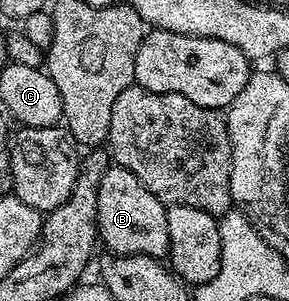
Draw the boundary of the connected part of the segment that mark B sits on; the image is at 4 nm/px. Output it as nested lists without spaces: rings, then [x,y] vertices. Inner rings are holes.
[[[113,164],[102,174],[98,191],[92,194],[94,211],[98,213],[98,237],[110,254],[139,254],[149,258],[165,259],[170,253],[166,203],[162,202],[132,172]]]

